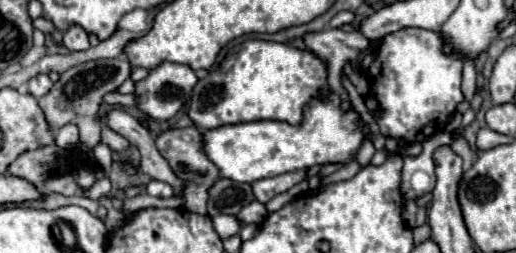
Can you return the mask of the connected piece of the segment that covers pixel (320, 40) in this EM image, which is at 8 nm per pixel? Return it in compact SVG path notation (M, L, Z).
M327 29L321 33L305 35L307 47L325 63L327 82L332 91L339 93L341 107L351 107L349 95L341 83L341 71L345 61L355 61L363 49L369 47L369 41L361 33L349 33L343 29Z

